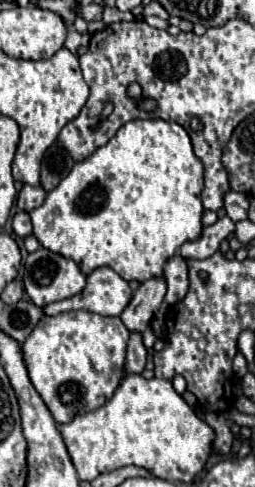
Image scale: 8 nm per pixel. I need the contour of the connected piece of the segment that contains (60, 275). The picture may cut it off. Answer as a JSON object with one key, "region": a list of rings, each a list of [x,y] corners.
{"region":[[[39,248],[25,260],[23,282],[31,302],[45,306],[83,292],[87,278],[73,260]]]}

